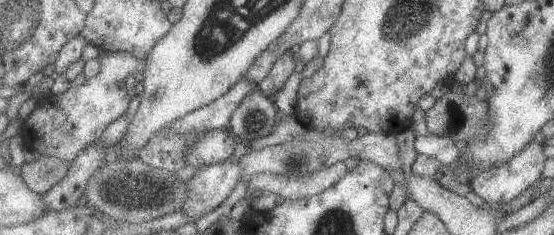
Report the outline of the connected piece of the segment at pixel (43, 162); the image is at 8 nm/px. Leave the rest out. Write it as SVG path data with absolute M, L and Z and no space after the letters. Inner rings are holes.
M41 156L35 162L22 165L21 177L33 192L45 194L54 187L55 182L66 177L70 167L70 163L63 162L54 156Z

